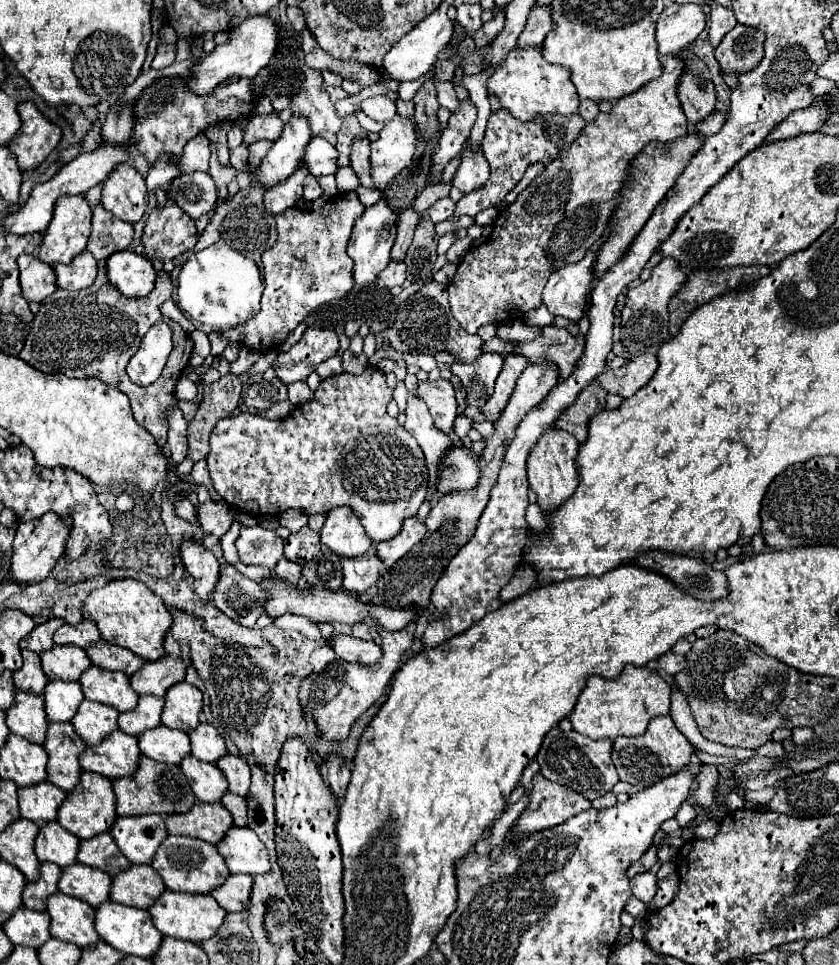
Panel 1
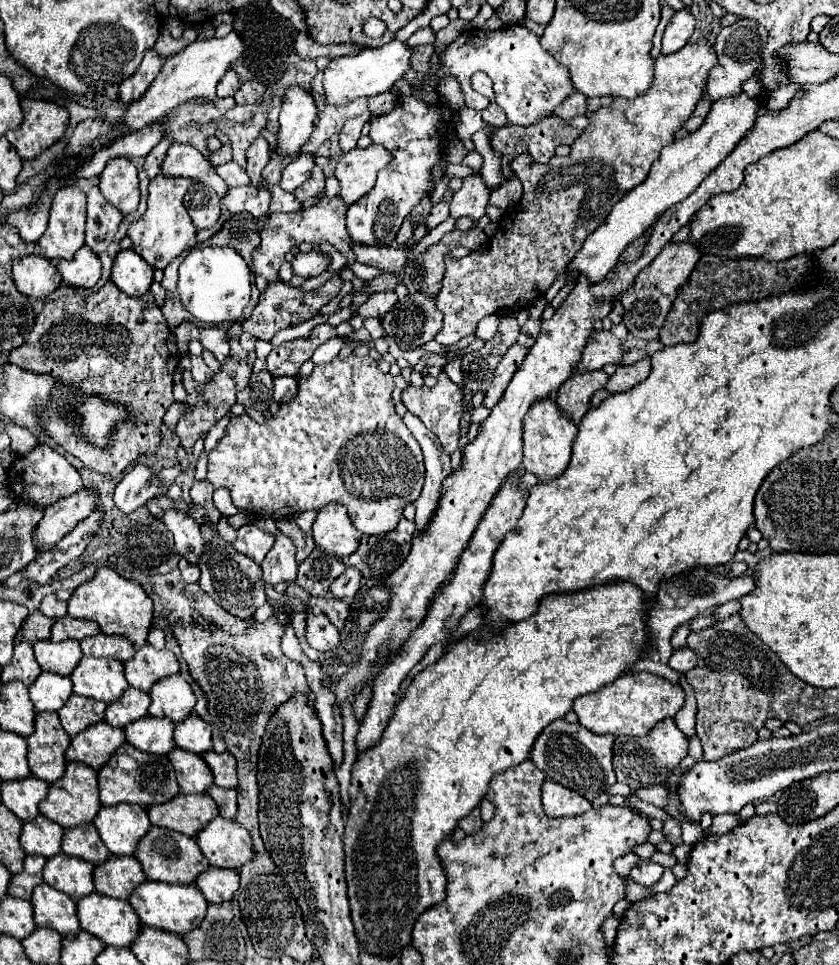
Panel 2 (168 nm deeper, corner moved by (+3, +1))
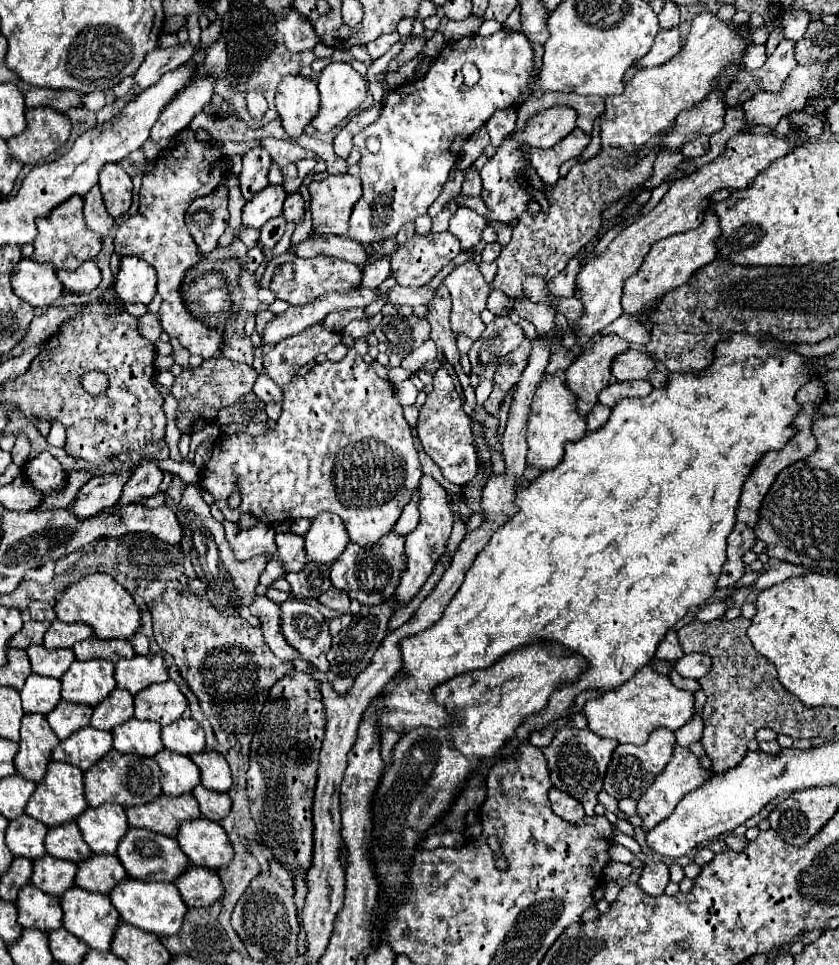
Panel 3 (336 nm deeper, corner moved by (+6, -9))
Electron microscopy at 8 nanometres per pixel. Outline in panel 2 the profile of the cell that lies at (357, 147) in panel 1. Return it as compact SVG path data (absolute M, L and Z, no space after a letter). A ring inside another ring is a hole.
M366 110L364 114L360 114L360 116L356 116L356 118L350 118L350 120L342 126L338 138L340 138L340 148L342 148L344 152L350 152L350 150L356 148L356 142L358 142L358 138L360 138L360 130L362 130L364 122L366 122L370 116L372 116L372 114Z

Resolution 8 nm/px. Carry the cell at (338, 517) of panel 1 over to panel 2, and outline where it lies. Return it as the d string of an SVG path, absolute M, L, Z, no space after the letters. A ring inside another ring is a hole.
M328 504L318 512L312 524L312 536L316 548L338 558L350 556L360 540L360 534L348 520L346 508L342 504Z

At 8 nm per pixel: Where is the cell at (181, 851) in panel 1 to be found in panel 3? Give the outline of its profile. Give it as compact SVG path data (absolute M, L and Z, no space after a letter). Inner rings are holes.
M129 828L125 838L119 842L117 858L125 866L129 878L141 880L141 882L173 882L177 880L189 866L189 858L181 850L179 842L169 836L161 836L143 828Z

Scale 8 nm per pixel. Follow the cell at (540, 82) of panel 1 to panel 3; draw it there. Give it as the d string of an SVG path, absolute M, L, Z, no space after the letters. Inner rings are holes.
M499 30L487 38L465 36L461 40L449 42L421 80L391 90L389 98L383 102L381 116L373 124L369 124L361 134L357 134L357 138L353 138L353 144L361 150L359 176L363 180L363 196L353 208L347 236L363 244L365 248L371 248L371 244L375 242L383 242L387 238L393 240L401 226L427 214L429 206L441 194L451 168L455 168L463 142L473 134L473 130L481 128L497 110L519 110L527 100L531 100L535 94L533 86L537 84L539 74L541 70L535 64L533 48L525 34ZM465 62L473 62L481 72L481 80L473 88L463 86L461 66ZM371 136L379 138L381 142L381 150L377 154L371 154L367 150L367 138Z

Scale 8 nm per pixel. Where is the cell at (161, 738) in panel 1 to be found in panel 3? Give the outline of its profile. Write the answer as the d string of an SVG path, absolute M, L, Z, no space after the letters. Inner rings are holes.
M131 718L129 722L113 728L113 746L121 754L155 756L163 750L161 726L157 722L141 722Z

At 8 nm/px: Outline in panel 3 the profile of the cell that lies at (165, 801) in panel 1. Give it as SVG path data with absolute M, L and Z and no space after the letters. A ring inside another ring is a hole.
M111 750L103 756L95 766L85 772L85 798L91 808L101 804L121 804L121 806L137 806L149 804L161 796L161 768L155 758L141 758L137 754L121 754Z

